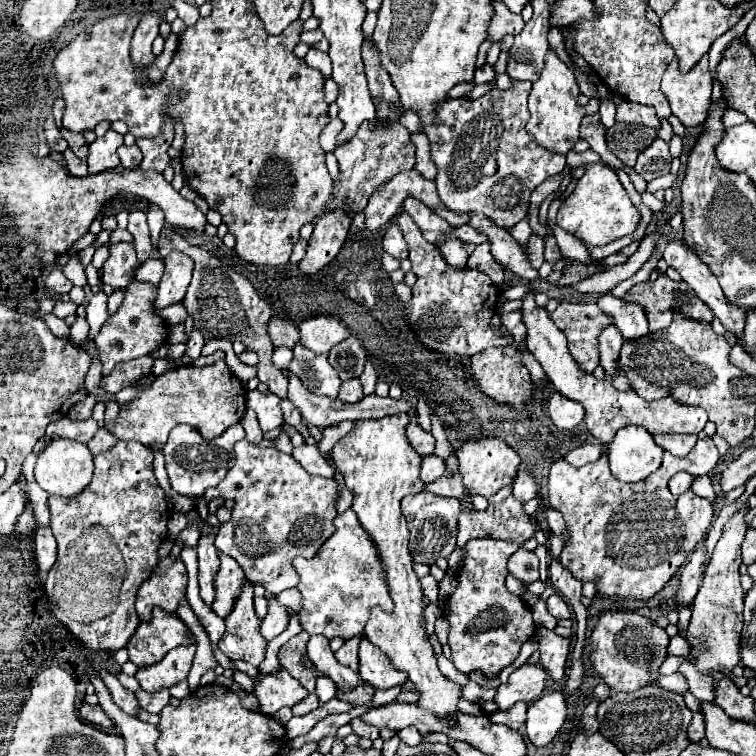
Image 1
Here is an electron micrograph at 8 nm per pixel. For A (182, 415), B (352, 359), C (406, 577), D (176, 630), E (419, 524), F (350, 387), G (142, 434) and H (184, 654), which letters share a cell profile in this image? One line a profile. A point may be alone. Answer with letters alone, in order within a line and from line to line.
A G
B
C
D
E
F
H

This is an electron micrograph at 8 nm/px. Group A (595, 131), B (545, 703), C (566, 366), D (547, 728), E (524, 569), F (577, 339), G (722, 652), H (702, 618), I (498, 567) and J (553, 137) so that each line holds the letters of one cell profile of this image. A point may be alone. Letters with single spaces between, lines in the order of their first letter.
A
B D
C
E
F
G H
I
J

